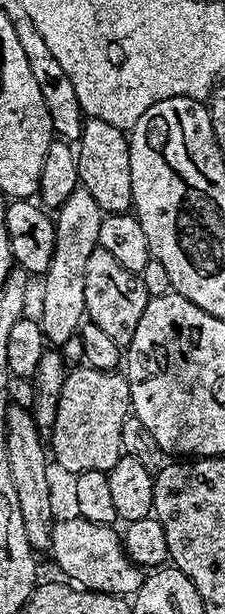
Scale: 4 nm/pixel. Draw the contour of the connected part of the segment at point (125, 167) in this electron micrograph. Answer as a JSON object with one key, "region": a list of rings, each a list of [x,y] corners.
{"region":[[[86,116],[76,151],[80,188],[91,191],[95,203],[99,203],[102,214],[130,212],[133,209],[131,155],[129,138],[123,135],[122,129],[111,123],[103,123],[103,119]]]}

